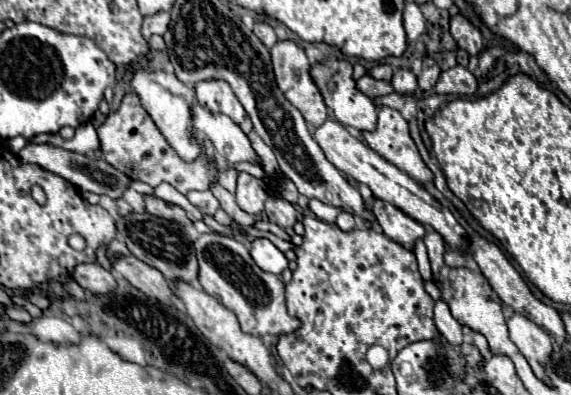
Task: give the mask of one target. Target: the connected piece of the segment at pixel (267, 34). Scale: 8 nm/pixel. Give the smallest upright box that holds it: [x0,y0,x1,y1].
[254,21,278,47]

